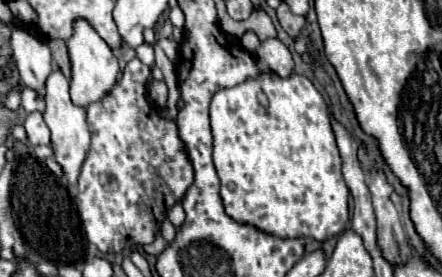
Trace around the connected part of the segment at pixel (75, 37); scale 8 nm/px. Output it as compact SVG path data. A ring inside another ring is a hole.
M76 18L72 22L72 36L66 42L68 44L68 52L70 52L70 60L72 60L72 78L70 78L70 96L72 102L78 106L88 106L96 100L100 100L114 84L118 78L118 60L112 54L110 46L98 36L98 32L90 26L88 20L84 18Z

